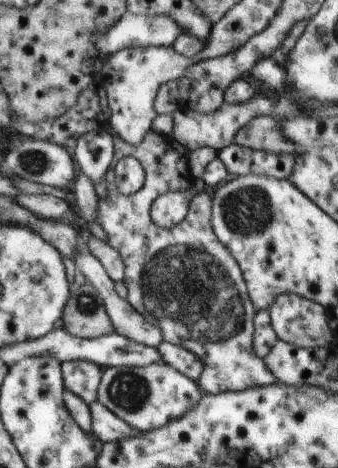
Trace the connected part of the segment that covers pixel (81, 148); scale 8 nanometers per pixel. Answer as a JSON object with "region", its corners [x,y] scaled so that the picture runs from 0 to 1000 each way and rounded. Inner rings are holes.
{"region":[[[305,274],[275,278],[231,295],[228,346],[275,389],[305,385],[334,342],[334,295]]]}

